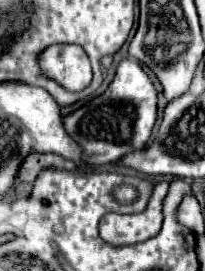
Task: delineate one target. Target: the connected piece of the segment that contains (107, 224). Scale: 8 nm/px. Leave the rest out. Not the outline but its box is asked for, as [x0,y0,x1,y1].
[100,182,168,246]

